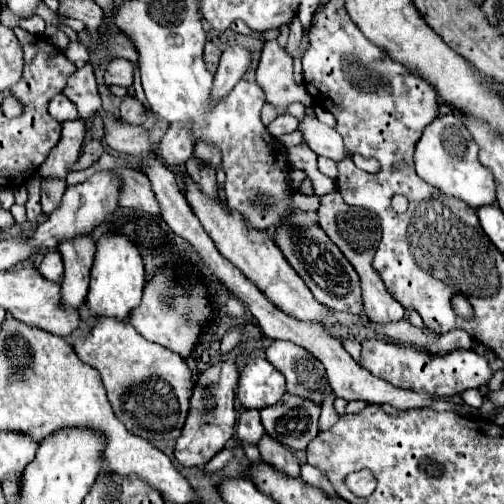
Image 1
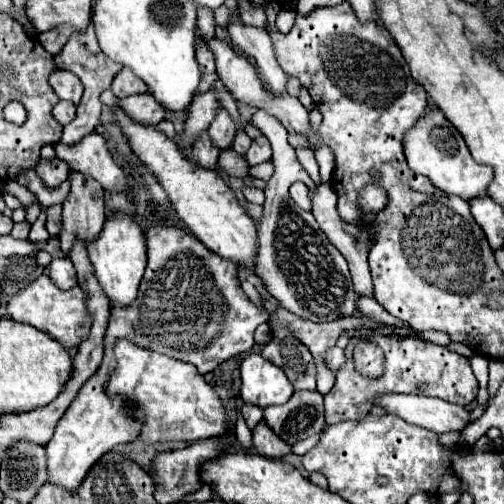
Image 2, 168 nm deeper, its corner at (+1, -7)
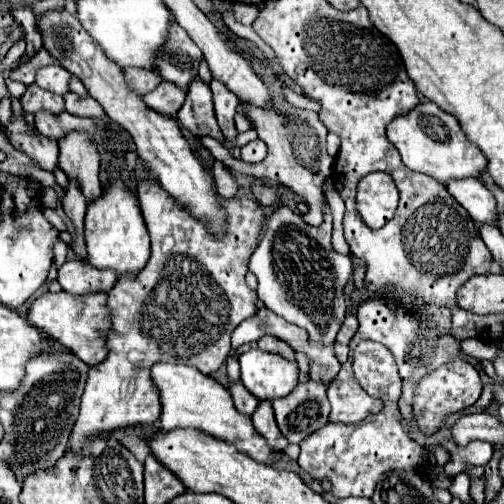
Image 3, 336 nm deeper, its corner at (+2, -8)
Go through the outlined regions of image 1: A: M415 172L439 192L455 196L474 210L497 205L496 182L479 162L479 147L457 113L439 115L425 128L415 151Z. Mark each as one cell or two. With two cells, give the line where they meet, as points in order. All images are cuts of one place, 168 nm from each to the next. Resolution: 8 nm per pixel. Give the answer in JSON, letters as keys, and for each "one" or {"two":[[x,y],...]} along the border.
{"A":"one"}

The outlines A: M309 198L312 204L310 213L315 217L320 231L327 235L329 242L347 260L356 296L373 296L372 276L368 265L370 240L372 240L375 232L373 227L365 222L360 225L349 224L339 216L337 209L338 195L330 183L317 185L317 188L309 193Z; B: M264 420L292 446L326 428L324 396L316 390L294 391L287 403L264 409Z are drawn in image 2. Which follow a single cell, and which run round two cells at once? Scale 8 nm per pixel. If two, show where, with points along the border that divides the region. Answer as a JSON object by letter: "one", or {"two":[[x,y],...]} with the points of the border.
{"A":"one","B":"one"}

